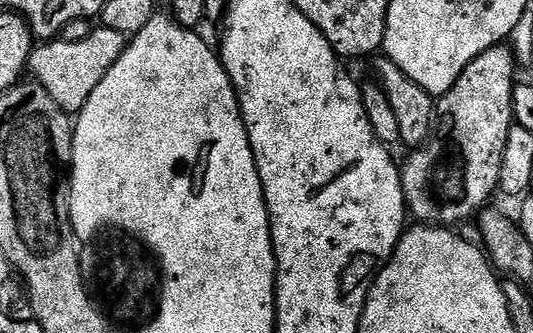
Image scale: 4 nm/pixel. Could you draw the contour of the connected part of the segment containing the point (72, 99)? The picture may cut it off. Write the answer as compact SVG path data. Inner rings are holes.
M102 25L96 26L85 37L85 41L65 41L62 37L54 41L43 41L32 50L29 60L29 71L34 82L40 83L61 105L61 109L68 113L77 113L89 101L93 89L101 85L105 73L113 69L113 65L121 57L121 53L127 48L128 36L117 33L117 29L109 29Z

